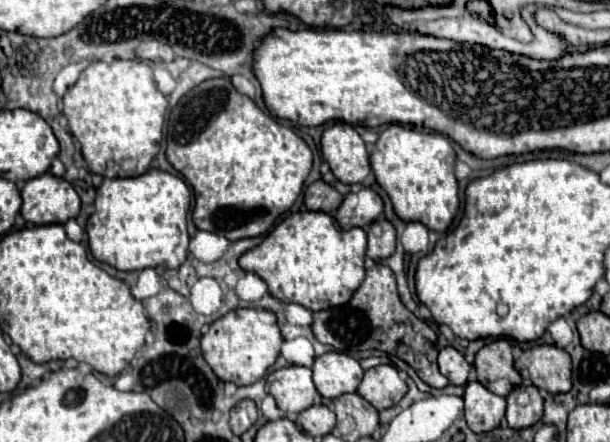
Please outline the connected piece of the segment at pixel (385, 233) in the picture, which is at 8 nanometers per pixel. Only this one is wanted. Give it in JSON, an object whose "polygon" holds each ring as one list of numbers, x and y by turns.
{"polygon":[[379,218,371,224,367,230,369,244,367,244,367,256,373,260,385,260,395,250,395,228,387,218]]}

